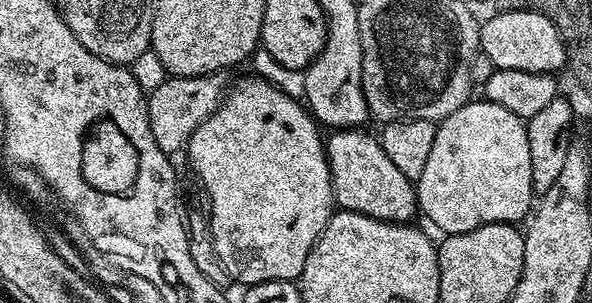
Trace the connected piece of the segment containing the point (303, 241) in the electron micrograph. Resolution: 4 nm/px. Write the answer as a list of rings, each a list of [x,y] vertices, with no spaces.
[[[245,77],[242,81],[232,82],[231,88],[222,96],[221,105],[218,106],[209,118],[191,135],[187,146],[189,165],[197,172],[201,185],[205,188],[204,196],[210,203],[209,233],[213,241],[214,251],[221,260],[228,276],[234,281],[242,281],[242,286],[258,285],[264,281],[297,281],[303,267],[307,263],[307,255],[313,250],[313,244],[327,227],[330,217],[335,212],[333,200],[333,180],[329,174],[329,161],[325,158],[325,141],[318,122],[314,121],[308,108],[300,100],[297,101],[289,93],[284,93],[277,85],[264,81],[261,77]]]

